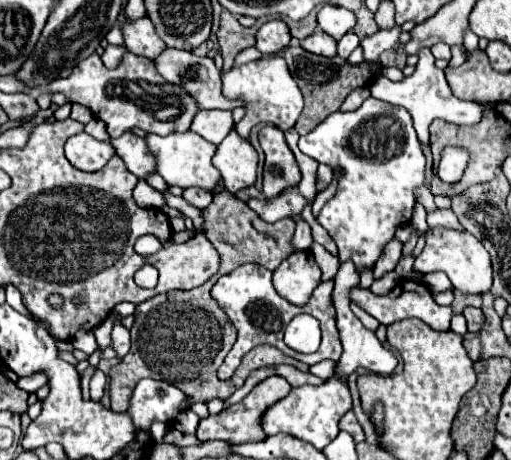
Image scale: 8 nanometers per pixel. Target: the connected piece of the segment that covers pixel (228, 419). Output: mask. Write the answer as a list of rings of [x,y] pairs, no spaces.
[[[279,376],[265,378],[263,382],[259,382],[259,384],[251,390],[251,394],[249,394],[243,402],[233,404],[233,406],[225,408],[223,412],[215,414],[215,416],[203,418],[203,420],[199,422],[199,426],[197,426],[197,438],[199,438],[199,440],[225,440],[225,442],[229,442],[229,444],[261,442],[261,440],[265,438],[265,434],[263,434],[263,430],[261,430],[261,426],[259,426],[263,412],[265,412],[271,404],[275,404],[277,400],[285,398],[285,396],[289,394],[289,390],[291,390],[291,386],[289,386],[287,380],[283,380],[283,378],[279,378]]]

